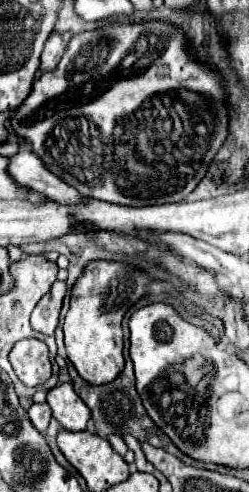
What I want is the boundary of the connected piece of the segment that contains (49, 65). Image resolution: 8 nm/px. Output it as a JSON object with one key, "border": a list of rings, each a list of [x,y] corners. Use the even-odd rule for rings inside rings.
{"border":[[[53,33],[47,43],[45,43],[45,49],[41,53],[41,65],[39,65],[39,71],[41,73],[49,73],[49,71],[55,71],[57,69],[57,63],[63,55],[63,39],[61,35]]]}

